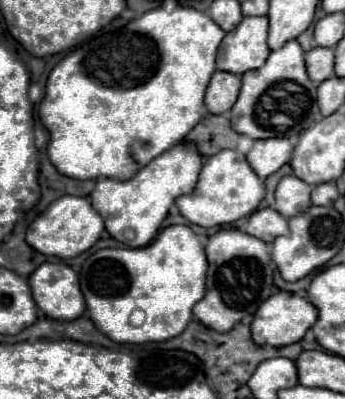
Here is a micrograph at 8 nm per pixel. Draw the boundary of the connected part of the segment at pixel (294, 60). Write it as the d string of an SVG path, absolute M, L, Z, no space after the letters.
M289 40L283 48L273 50L261 68L243 74L239 98L231 108L231 126L235 132L253 140L281 136L295 142L315 122L317 112L317 84L305 72L303 48L297 40Z

